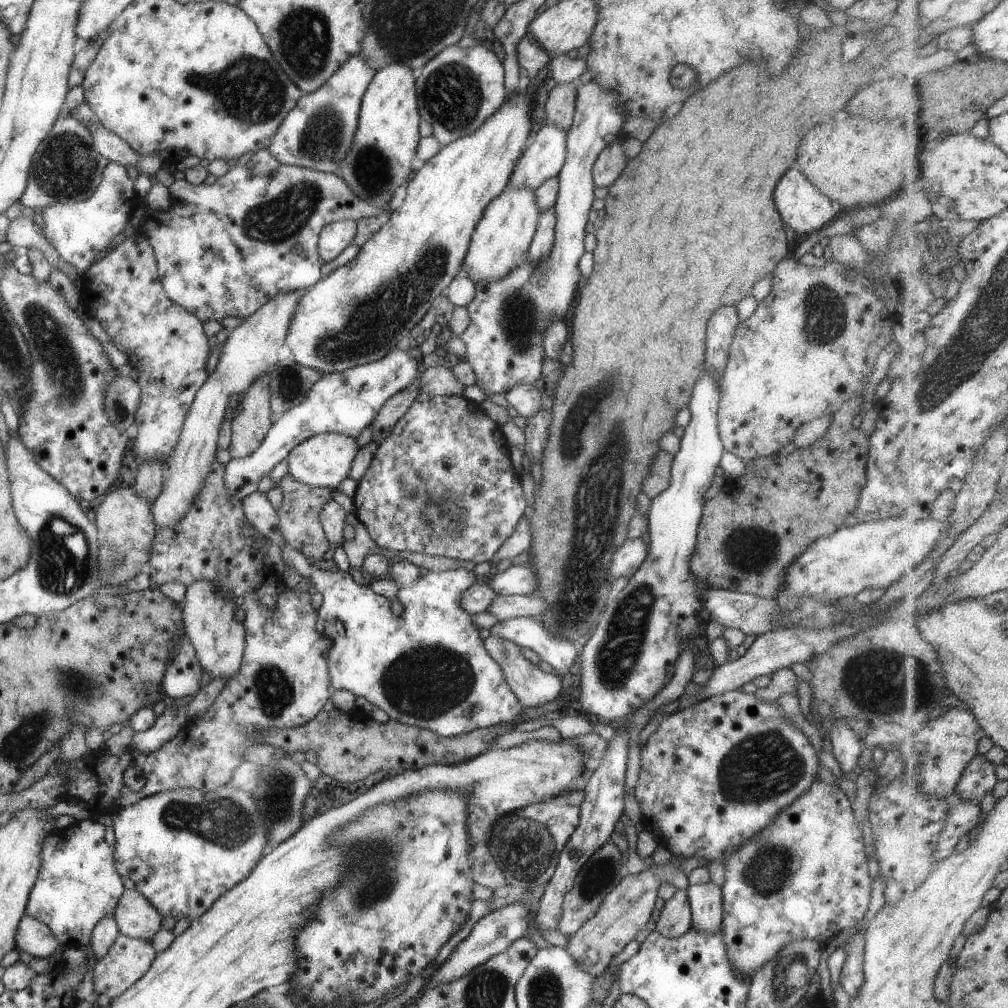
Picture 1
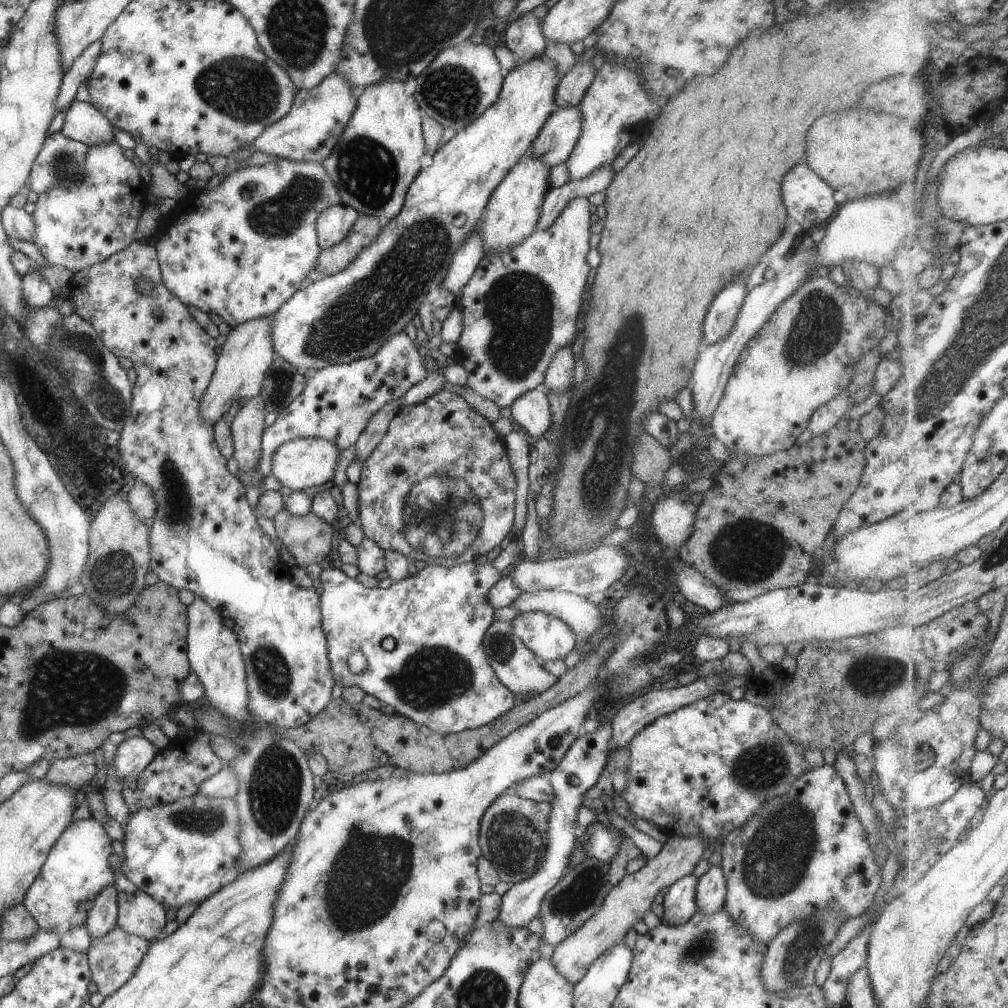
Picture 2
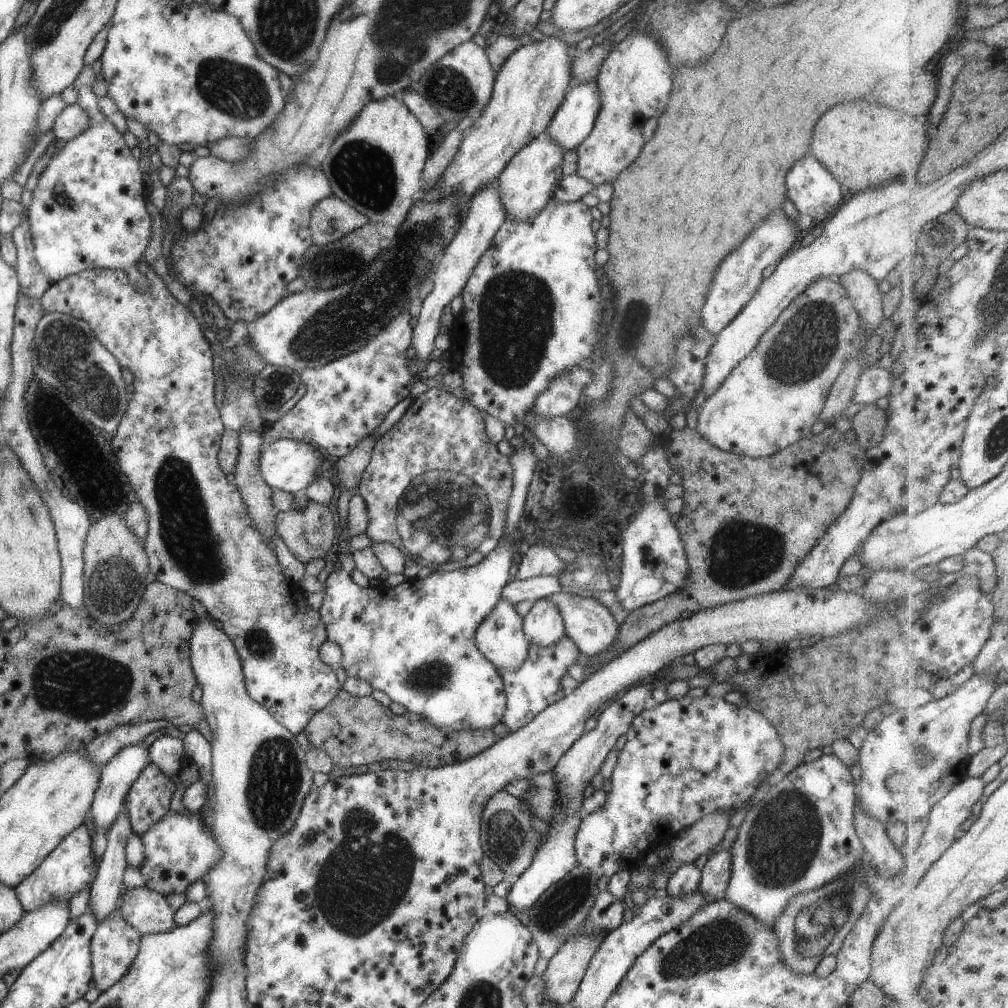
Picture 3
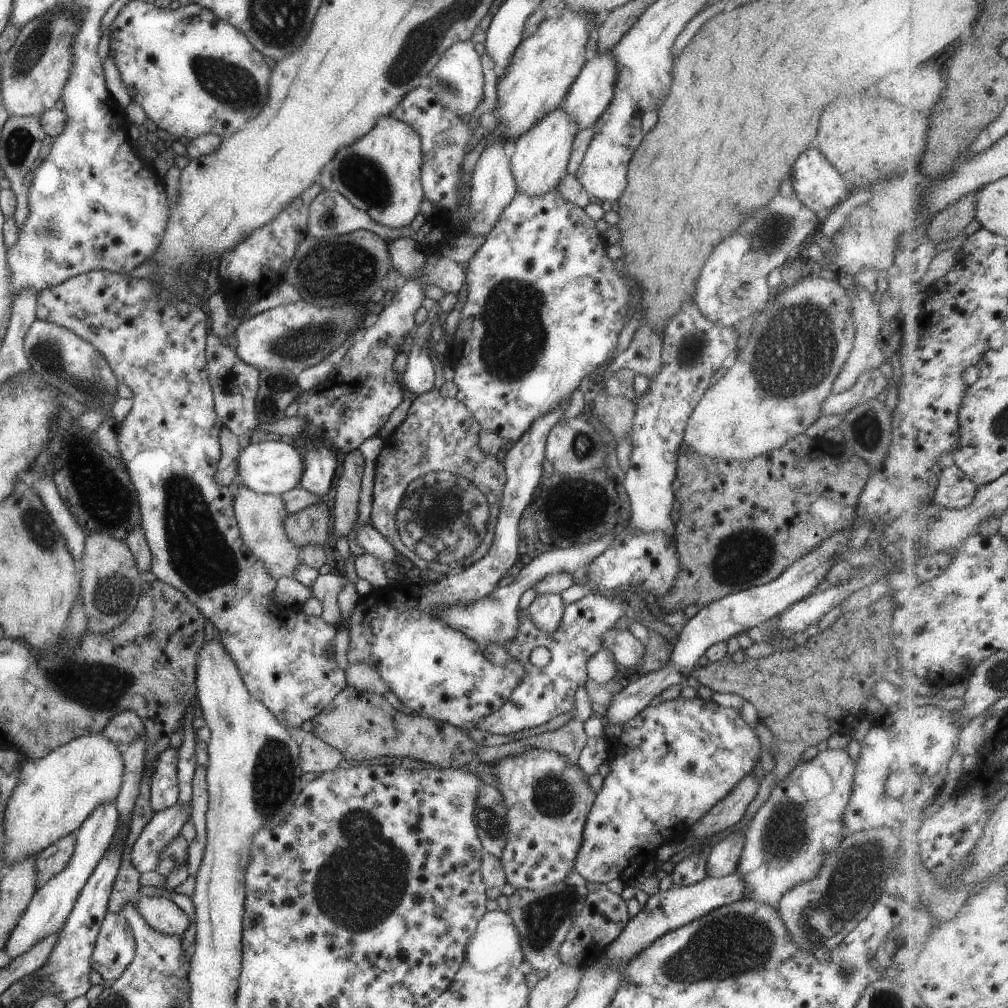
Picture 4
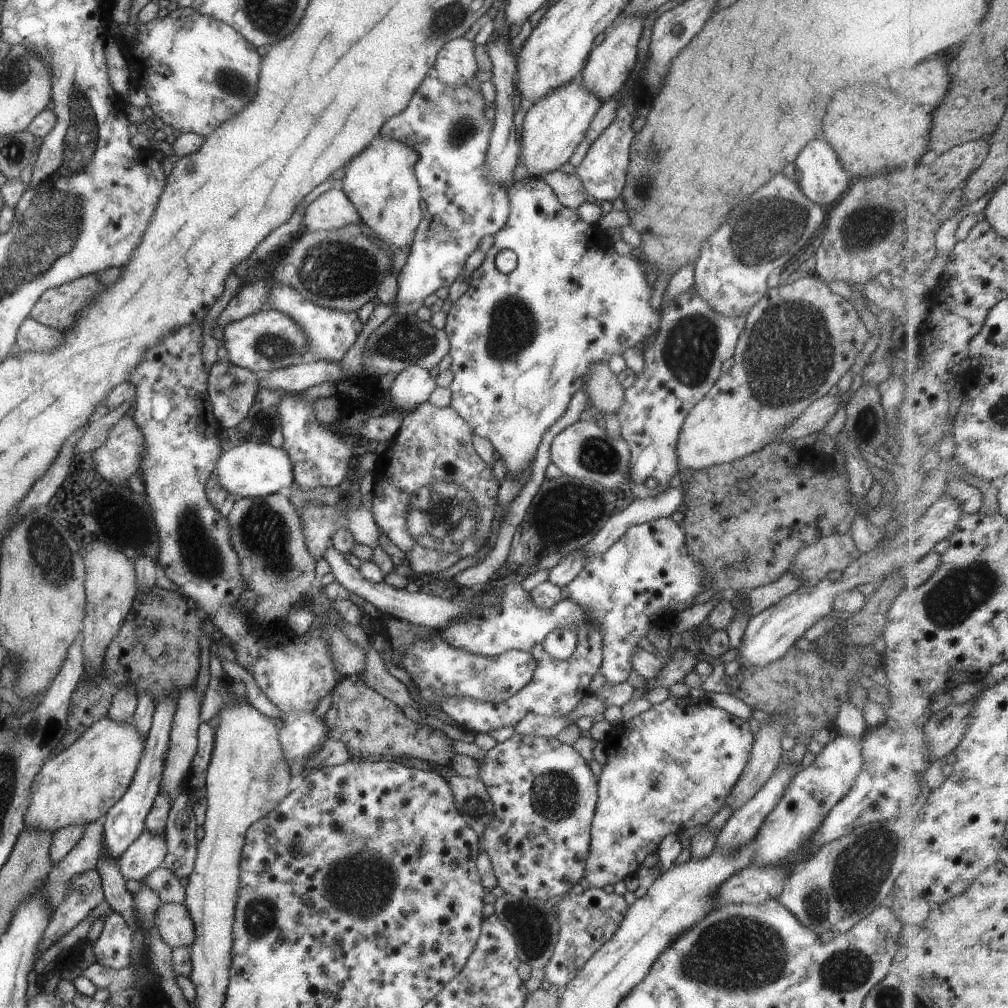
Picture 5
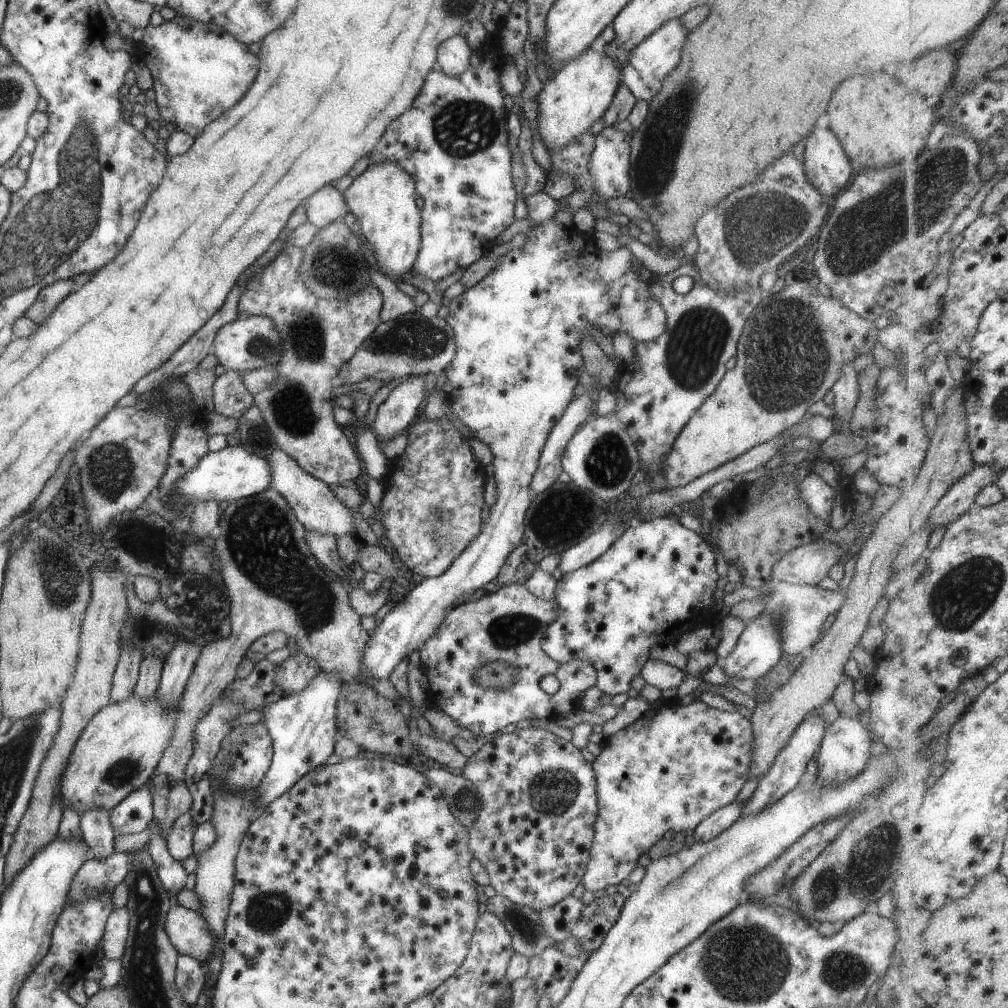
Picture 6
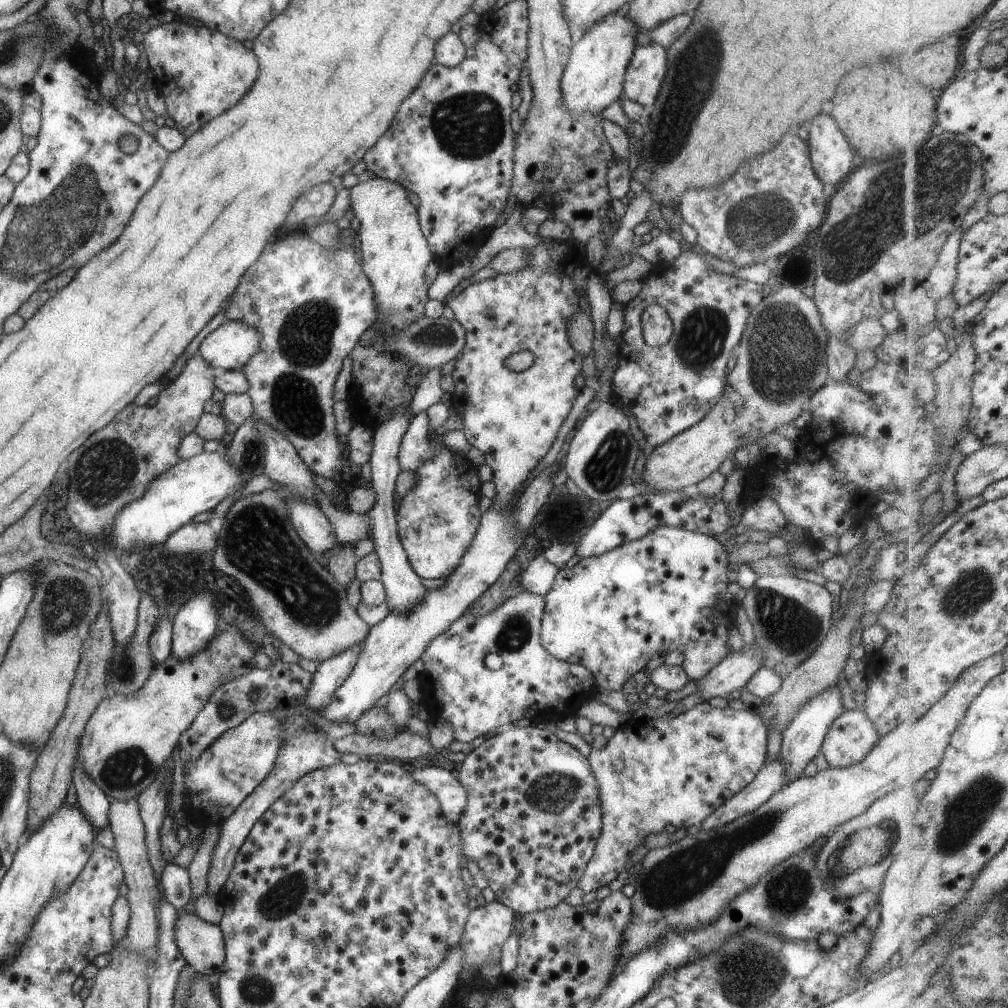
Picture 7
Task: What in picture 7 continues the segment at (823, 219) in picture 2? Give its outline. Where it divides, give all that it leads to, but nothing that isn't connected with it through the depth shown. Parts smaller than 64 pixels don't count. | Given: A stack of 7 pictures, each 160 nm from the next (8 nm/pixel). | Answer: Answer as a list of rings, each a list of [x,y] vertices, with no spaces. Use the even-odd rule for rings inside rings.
[[[817,116],[811,122],[809,140],[809,158],[816,177],[837,187],[853,170],[854,152],[847,139],[829,116]]]

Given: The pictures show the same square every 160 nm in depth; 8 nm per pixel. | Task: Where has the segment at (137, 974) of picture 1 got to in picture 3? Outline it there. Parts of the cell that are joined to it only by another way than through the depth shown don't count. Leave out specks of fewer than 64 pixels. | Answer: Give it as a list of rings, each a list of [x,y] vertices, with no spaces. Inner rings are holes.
[[[119,909],[113,910],[98,923],[90,944],[92,980],[100,993],[113,986],[127,971],[139,950],[139,938],[140,935],[125,922]]]

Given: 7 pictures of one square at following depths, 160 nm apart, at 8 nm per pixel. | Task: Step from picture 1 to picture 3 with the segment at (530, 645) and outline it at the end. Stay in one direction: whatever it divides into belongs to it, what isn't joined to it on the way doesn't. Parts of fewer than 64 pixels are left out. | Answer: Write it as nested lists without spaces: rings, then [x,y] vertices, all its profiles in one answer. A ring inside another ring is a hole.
[[[537,599],[522,617],[522,630],[528,641],[543,647],[566,636],[559,610],[544,599]]]

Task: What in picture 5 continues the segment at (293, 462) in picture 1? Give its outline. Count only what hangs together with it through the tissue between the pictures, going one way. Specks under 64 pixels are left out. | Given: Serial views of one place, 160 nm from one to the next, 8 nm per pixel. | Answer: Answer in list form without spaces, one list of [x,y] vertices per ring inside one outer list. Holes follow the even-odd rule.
[[[250,441],[229,449],[224,447],[214,464],[213,473],[221,488],[237,497],[264,497],[277,492],[286,492],[294,482],[292,464],[283,447],[275,448],[266,443]]]

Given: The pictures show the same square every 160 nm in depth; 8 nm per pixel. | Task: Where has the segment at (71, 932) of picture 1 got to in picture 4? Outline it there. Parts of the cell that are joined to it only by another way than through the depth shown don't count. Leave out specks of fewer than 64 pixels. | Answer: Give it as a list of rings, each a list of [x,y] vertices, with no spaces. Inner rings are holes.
[[[76,831],[70,832],[56,840],[53,844],[47,845],[34,858],[35,867],[35,890],[46,884],[59,874],[65,865],[70,861],[75,850]]]

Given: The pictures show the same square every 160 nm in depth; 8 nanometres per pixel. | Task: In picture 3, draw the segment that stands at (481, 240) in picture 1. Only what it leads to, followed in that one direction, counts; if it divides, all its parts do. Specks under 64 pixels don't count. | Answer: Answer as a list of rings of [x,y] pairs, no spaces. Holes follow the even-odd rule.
[[[539,135],[506,163],[496,179],[496,190],[506,217],[513,221],[528,220],[543,209],[563,178],[561,162],[564,152],[562,147],[553,143],[548,136]]]

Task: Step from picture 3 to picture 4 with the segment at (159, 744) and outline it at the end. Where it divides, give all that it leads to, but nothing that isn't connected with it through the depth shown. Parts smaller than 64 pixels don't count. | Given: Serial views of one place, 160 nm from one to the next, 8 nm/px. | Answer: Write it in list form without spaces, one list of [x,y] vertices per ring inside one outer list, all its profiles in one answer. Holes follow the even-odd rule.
[[[167,747],[154,760],[149,786],[153,814],[165,810],[178,800],[177,757],[177,751],[173,747]]]

